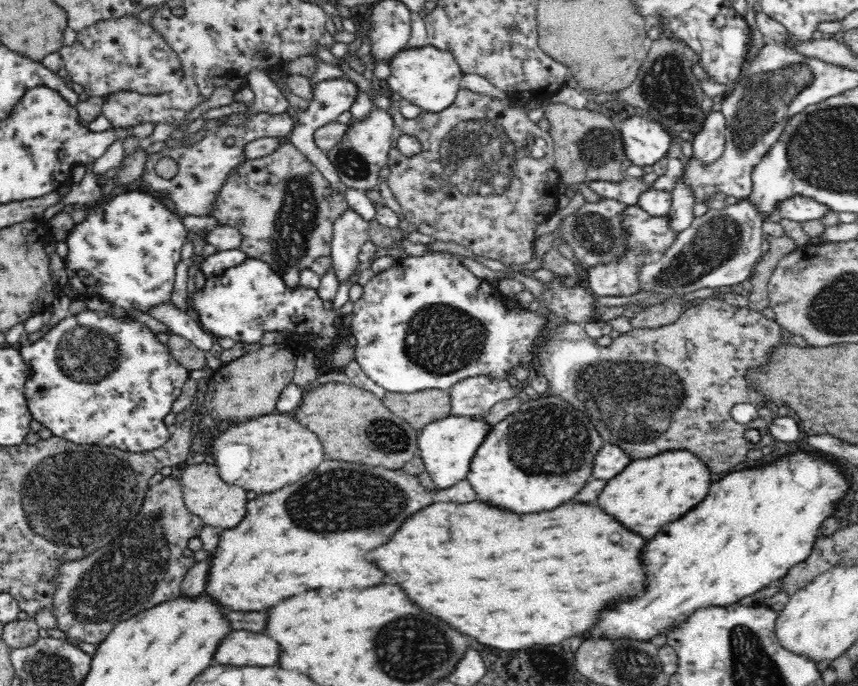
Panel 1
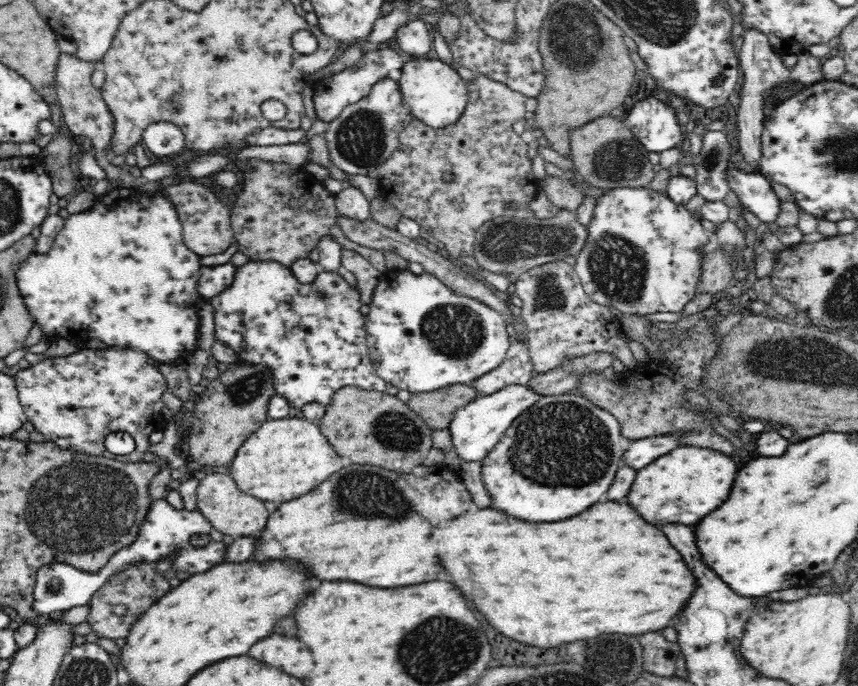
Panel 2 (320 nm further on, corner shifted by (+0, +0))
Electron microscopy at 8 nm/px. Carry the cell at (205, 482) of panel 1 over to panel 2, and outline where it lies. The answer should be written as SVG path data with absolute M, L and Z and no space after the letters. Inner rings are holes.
M208 474L200 481L197 488L198 510L204 515L215 529L230 534L235 538L247 537L264 530L268 522L268 510L264 508L264 502L258 498L252 498L243 493L226 474Z

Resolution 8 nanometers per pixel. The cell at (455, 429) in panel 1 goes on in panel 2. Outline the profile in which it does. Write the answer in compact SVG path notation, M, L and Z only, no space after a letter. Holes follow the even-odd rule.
M510 384L494 392L494 394L476 397L472 402L460 407L453 416L449 426L450 434L454 439L454 450L462 461L483 461L486 455L498 445L500 437L507 428L524 411L536 404L544 394L538 394L529 384Z

